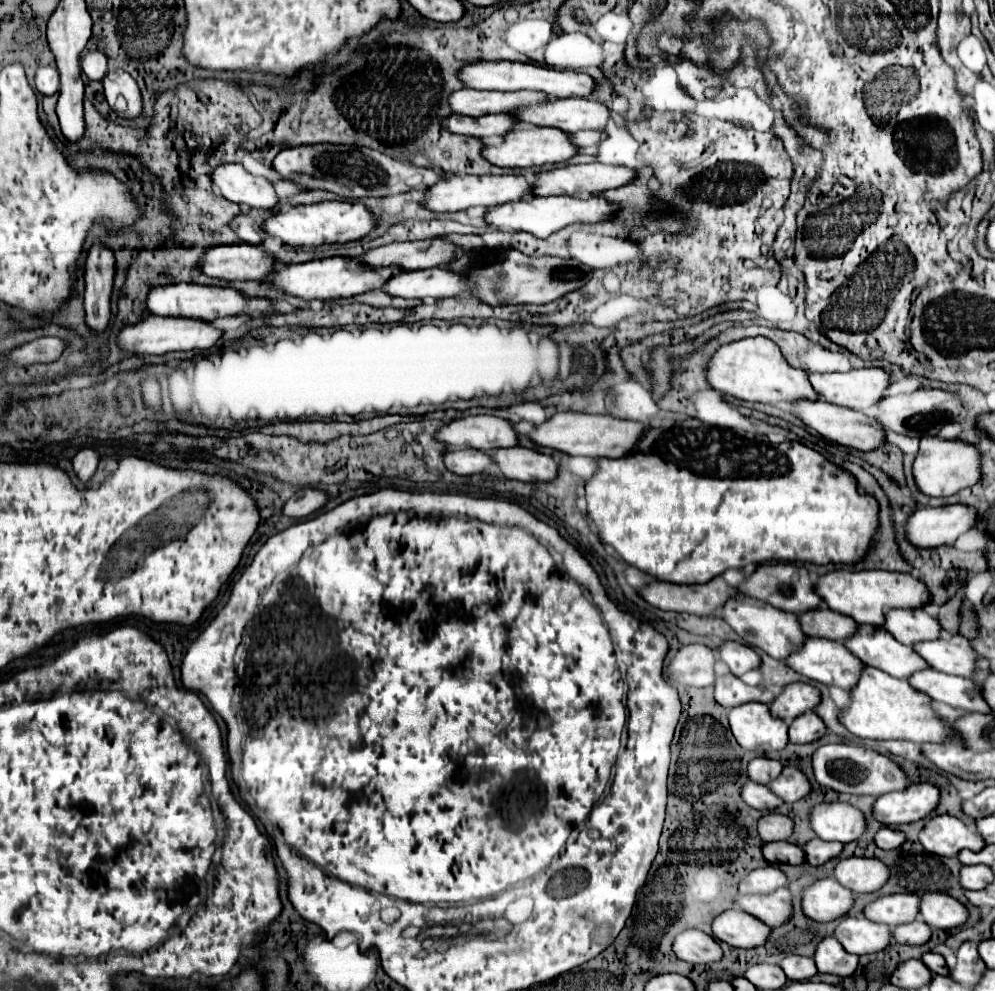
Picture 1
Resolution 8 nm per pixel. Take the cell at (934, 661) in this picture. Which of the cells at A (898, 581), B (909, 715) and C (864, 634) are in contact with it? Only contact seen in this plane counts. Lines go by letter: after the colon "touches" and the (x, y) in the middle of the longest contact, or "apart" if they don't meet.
A: apart
B: apart
C: touches (920, 656)

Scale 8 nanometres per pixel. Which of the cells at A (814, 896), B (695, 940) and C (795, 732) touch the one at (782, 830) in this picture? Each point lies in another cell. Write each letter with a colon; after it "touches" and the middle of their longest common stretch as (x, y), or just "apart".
A: apart
B: apart
C: apart

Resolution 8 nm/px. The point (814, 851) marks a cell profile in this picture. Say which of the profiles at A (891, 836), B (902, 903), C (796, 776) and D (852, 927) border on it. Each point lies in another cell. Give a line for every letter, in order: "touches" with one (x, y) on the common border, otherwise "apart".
A: apart
B: apart
C: apart
D: apart

